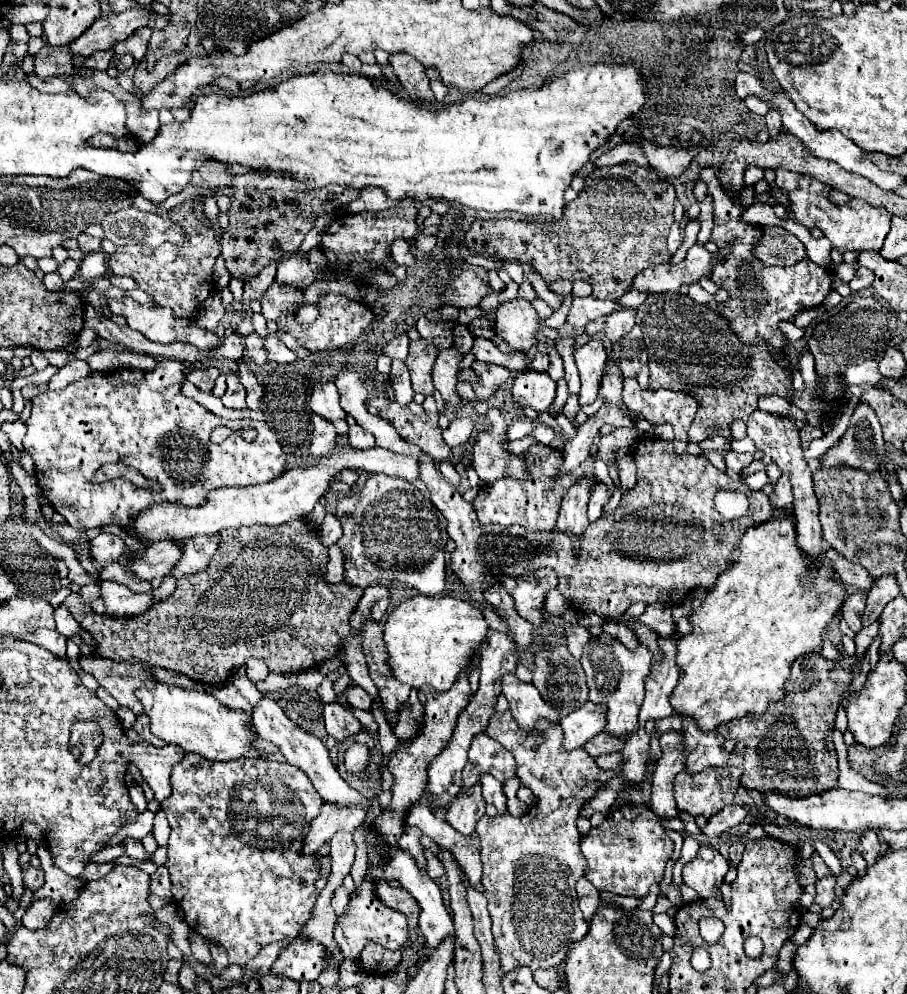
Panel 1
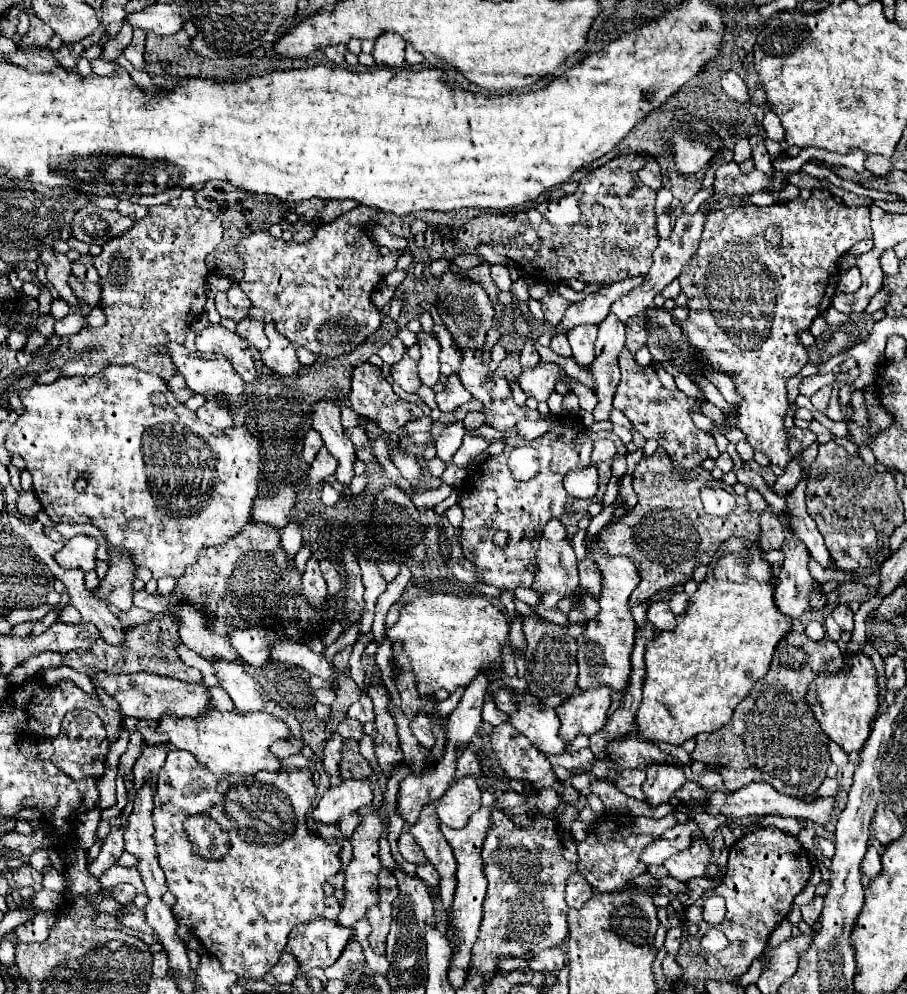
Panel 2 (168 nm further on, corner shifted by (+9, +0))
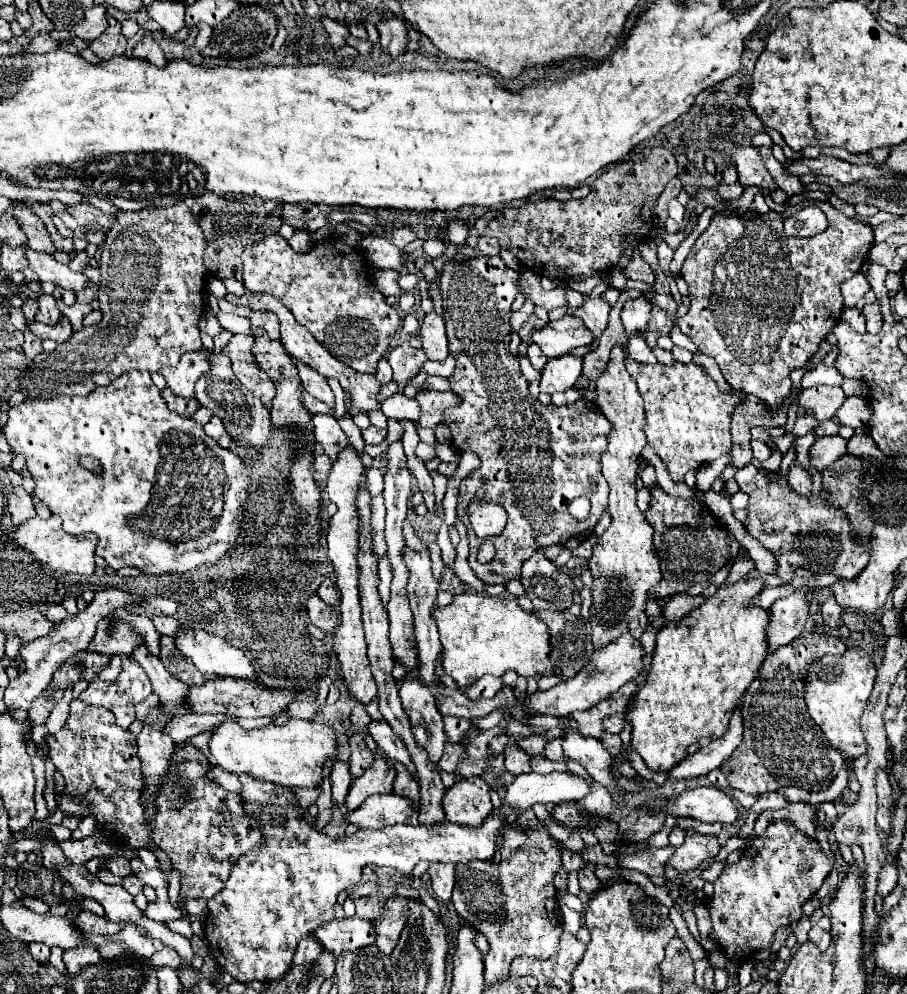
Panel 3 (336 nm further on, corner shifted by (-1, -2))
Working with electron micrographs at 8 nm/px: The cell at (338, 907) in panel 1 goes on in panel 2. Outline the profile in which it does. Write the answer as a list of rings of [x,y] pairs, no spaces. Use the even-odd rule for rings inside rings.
[[[332,894],[332,896],[326,896],[326,910],[324,910],[324,918],[328,920],[336,920],[340,913],[340,902],[338,898]]]

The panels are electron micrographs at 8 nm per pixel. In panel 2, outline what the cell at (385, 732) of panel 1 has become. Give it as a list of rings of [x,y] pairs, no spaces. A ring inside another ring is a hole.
[[[369,631],[368,634],[361,636],[354,645],[349,660],[351,677],[356,682],[356,684],[358,685],[362,692],[364,692],[365,687],[364,681],[366,681],[368,674],[364,669],[364,666],[362,665],[361,656],[366,646],[369,644],[370,641],[373,640],[374,636],[372,631]]]

